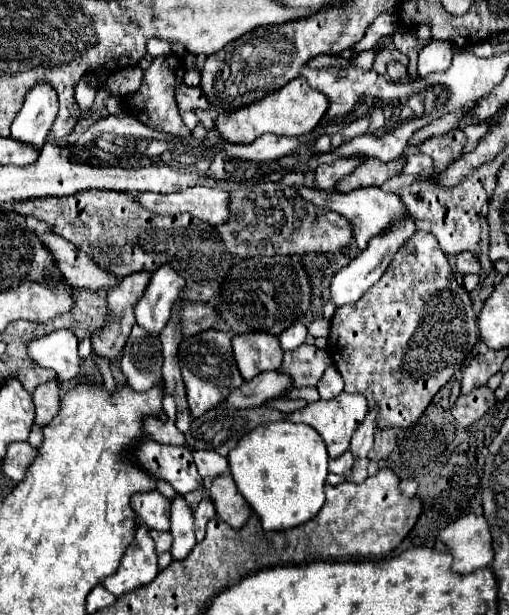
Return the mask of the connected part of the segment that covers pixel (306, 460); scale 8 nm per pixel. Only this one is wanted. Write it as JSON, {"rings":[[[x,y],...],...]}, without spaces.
{"rings":[[[287,420],[257,426],[245,438],[241,438],[239,444],[229,452],[231,476],[235,478],[235,484],[243,494],[243,498],[259,516],[263,530],[295,528],[317,516],[317,512],[325,504],[323,486],[327,478],[327,462],[329,462],[327,446],[319,436],[319,432],[307,424],[293,424]]]}

